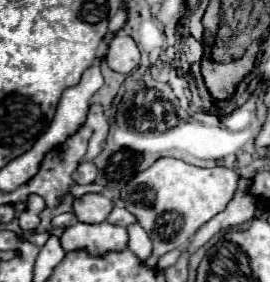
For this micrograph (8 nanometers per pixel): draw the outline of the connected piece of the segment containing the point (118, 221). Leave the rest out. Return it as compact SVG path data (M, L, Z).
M115 207L107 219L109 223L115 223L115 225L121 225L121 227L127 227L131 223L137 223L137 217L133 213L129 213L127 209L123 207Z

